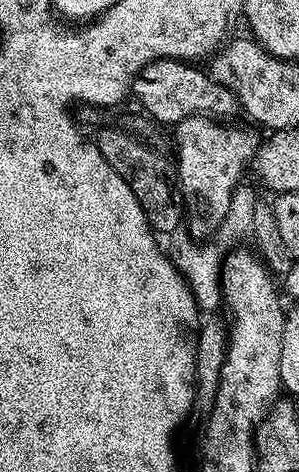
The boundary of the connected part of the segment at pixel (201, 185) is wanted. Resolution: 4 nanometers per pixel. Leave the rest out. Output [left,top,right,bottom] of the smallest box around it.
[173,114,261,240]

